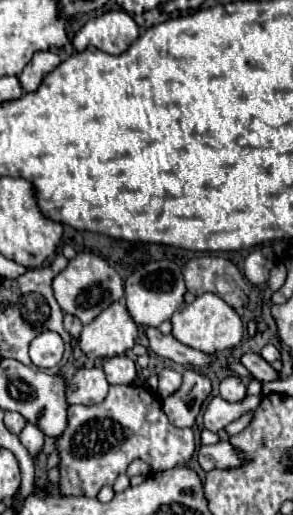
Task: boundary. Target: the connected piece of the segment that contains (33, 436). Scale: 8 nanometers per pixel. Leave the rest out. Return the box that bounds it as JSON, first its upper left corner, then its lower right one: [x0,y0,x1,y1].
[19,423,45,457]

